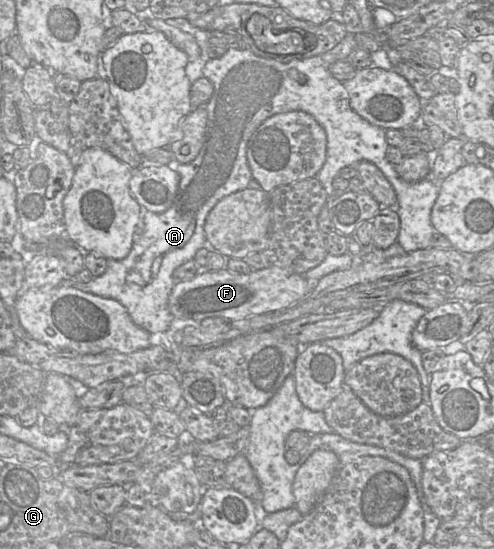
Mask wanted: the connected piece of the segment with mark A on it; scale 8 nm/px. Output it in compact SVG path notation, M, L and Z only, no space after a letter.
M348 33L333 49L325 53L288 62L258 56L250 48L239 49L233 46L223 56L208 59L202 72L213 83L214 92L206 103L208 122L204 142L199 154L192 162L188 164L174 163L174 169L180 175L180 182L172 206L161 213L148 211L144 216L143 233L138 240L133 242L130 253L121 260L107 259L107 268L101 276L94 277L92 281L86 284L69 277L66 277L62 283L73 283L73 286L82 291L117 300L127 309L134 323L150 334L166 332L174 319L169 309L169 297L175 285L174 271L188 261L195 261L197 251L207 245L204 226L213 207L224 197L248 188L249 182L253 178L246 154L250 137L267 118L275 114L292 111L304 111L312 115L326 132L326 159L316 177L327 196L333 194L333 179L343 167L354 166L362 160L373 163L381 170L397 195L395 208L400 219L398 243L406 253L429 248L431 235L434 232L431 223L431 210L438 196L439 183L431 177L418 182L407 182L398 175L386 158L389 146L386 141L386 130L369 123L350 107L347 90L343 83L330 72L330 66L334 62L347 59L355 49L356 35Z

